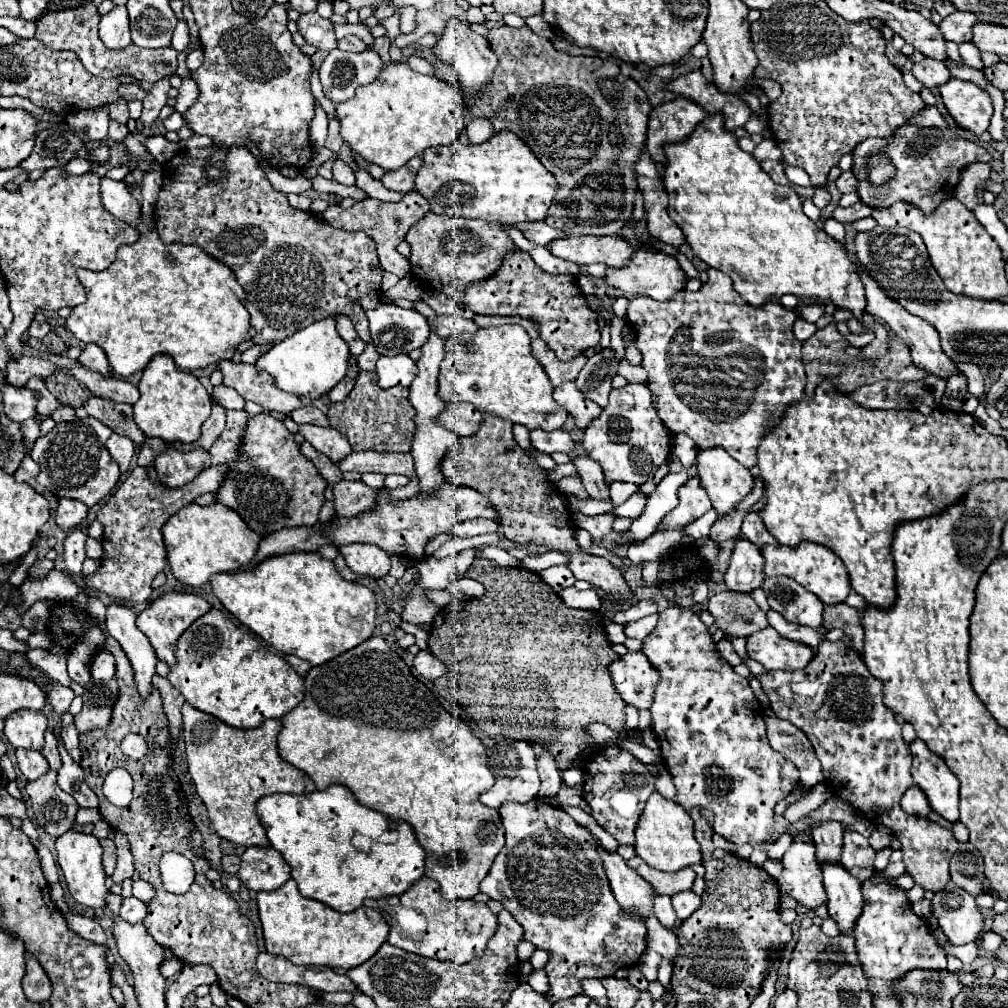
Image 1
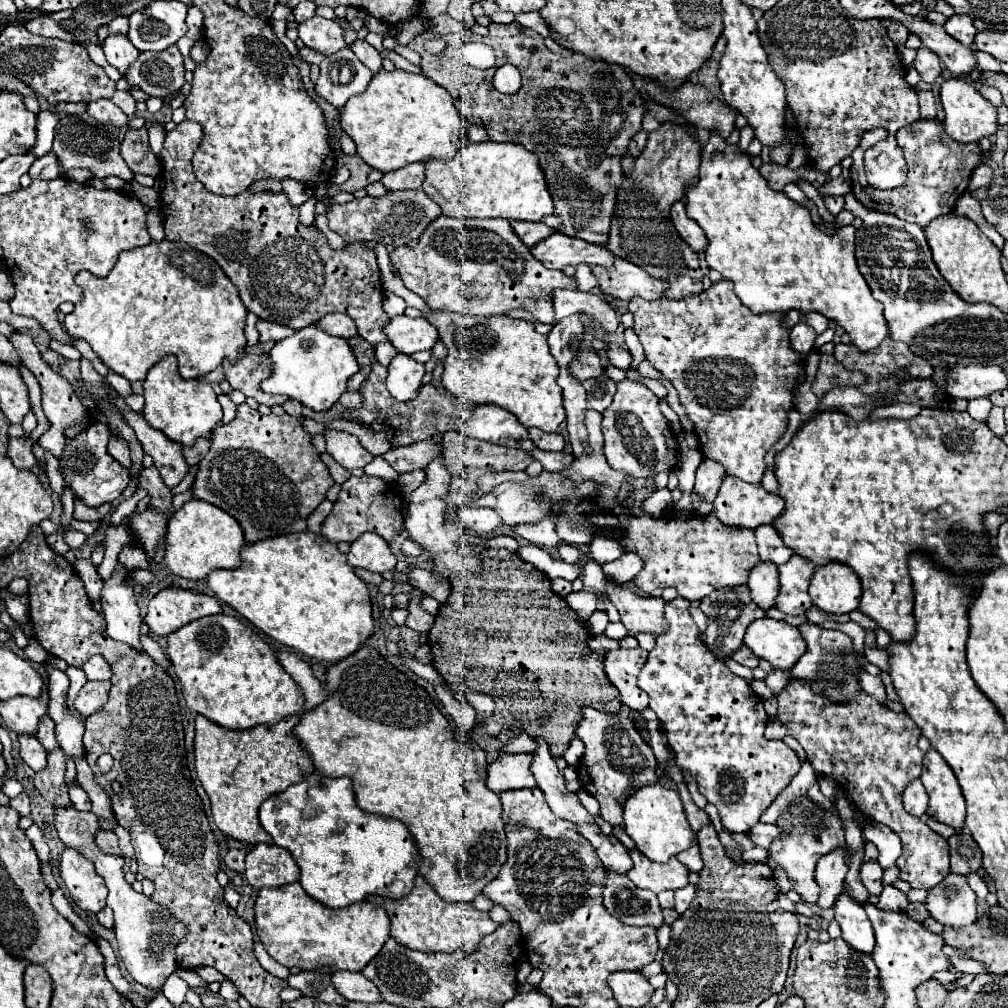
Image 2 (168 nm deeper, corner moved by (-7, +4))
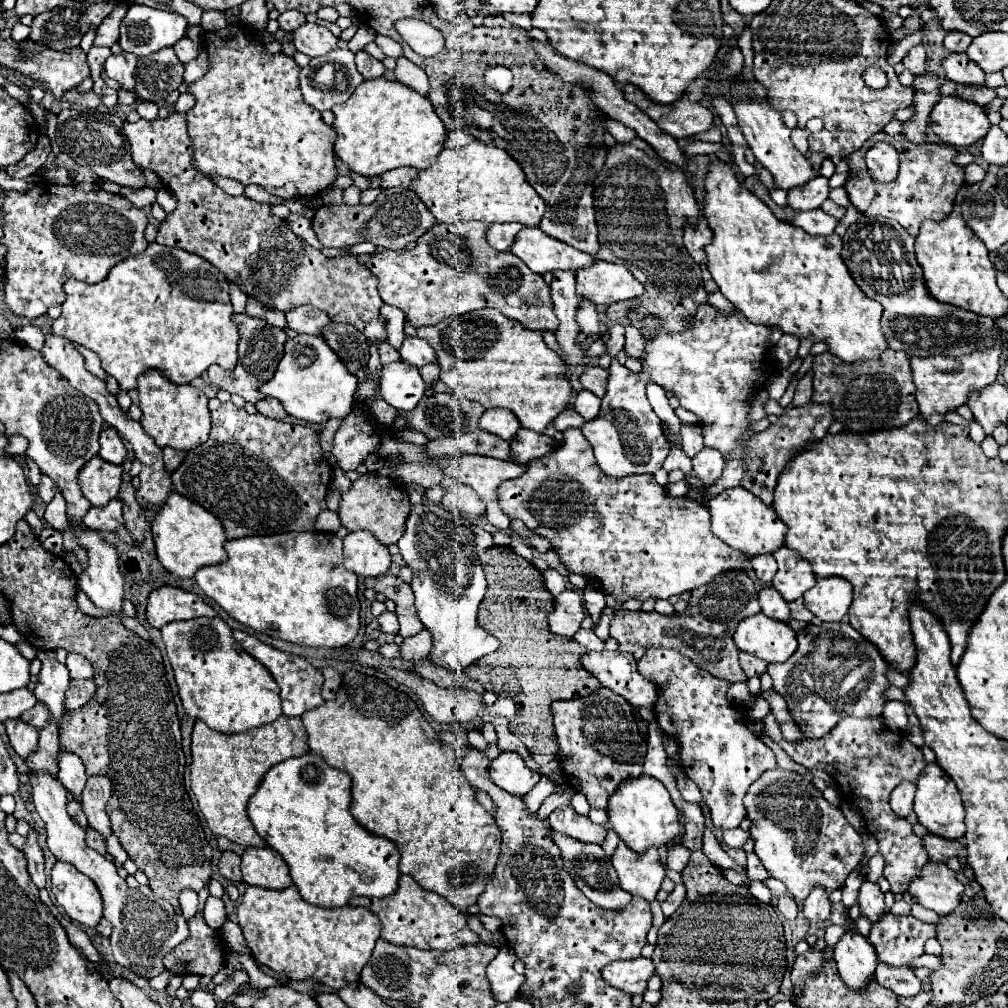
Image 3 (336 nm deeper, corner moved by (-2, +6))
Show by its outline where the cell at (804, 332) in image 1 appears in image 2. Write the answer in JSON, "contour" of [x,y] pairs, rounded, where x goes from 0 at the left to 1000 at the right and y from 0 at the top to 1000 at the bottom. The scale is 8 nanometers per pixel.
{"contour":[[[791,319],[787,325],[785,325],[785,341],[789,347],[797,349],[797,351],[803,351],[807,347],[807,341],[809,341],[809,327],[799,321],[799,319]]]}

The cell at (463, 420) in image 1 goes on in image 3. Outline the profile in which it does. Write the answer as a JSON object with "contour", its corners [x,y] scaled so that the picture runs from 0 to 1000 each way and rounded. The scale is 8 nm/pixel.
{"contour":[[[482,407],[476,413],[476,425],[482,429],[488,429],[502,438],[508,438],[512,429],[516,427],[516,417],[506,409],[506,407]]]}

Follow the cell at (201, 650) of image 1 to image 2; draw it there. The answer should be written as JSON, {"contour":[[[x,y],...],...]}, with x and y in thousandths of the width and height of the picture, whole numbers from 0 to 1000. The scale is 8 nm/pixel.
{"contour":[[[211,609],[178,623],[166,633],[166,649],[180,677],[186,702],[189,706],[205,710],[221,722],[245,724],[257,718],[273,718],[283,710],[299,708],[299,704],[303,702],[301,685],[297,685],[297,679],[291,677],[291,673],[285,667],[281,667],[281,661],[275,653],[275,645],[257,629],[253,629],[249,621],[245,621],[233,611]]]}

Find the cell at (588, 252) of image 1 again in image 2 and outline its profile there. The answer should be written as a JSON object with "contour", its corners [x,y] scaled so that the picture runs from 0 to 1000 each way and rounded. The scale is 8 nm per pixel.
{"contour":[[[553,230],[547,232],[543,238],[535,240],[535,244],[531,244],[527,250],[535,260],[539,260],[543,266],[549,268],[557,268],[563,262],[572,264],[576,260],[606,266],[610,260],[610,254],[600,244],[590,244]]]}

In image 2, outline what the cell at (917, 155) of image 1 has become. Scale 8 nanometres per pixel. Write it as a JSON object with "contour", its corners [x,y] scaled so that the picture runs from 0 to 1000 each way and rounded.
{"contour":[[[910,119],[904,125],[898,125],[890,133],[892,147],[898,151],[898,159],[902,165],[902,179],[888,187],[888,188],[870,188],[860,183],[858,169],[856,169],[856,153],[860,147],[870,143],[872,139],[878,139],[878,129],[868,127],[856,133],[854,143],[844,153],[846,165],[844,165],[844,179],[846,179],[846,192],[848,196],[870,210],[882,210],[890,216],[896,216],[898,220],[908,220],[912,224],[920,224],[926,216],[934,212],[941,212],[947,208],[947,200],[959,190],[961,175],[963,171],[973,163],[975,149],[969,141],[965,143],[951,143],[947,141],[938,129],[932,119]]]}

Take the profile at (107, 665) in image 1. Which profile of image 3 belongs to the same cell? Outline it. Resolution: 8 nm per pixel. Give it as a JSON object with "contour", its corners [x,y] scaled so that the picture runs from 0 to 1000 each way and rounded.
{"contour":[[[73,647],[67,649],[67,653],[65,653],[65,663],[67,663],[67,667],[69,667],[69,673],[91,673],[91,671],[93,671],[89,657],[87,657],[83,651],[73,649]]]}

